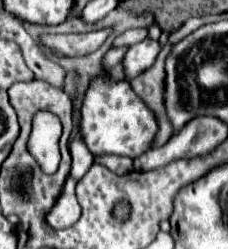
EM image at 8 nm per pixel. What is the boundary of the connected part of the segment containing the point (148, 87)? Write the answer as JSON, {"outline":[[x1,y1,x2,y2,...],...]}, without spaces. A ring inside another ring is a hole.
{"outline":[[170,44,162,50,162,54,158,54,154,66,150,66,148,70,144,70,138,78,134,78,130,84,132,84,132,90,138,94,138,98,142,98,142,102,154,112,156,116,156,122,160,122,160,134,156,132,154,140,152,140,152,148,158,148,158,146,164,146,168,136,172,134,172,126,168,124,168,116,164,112,164,106,162,106,162,88,164,88,164,58,170,50]]}

